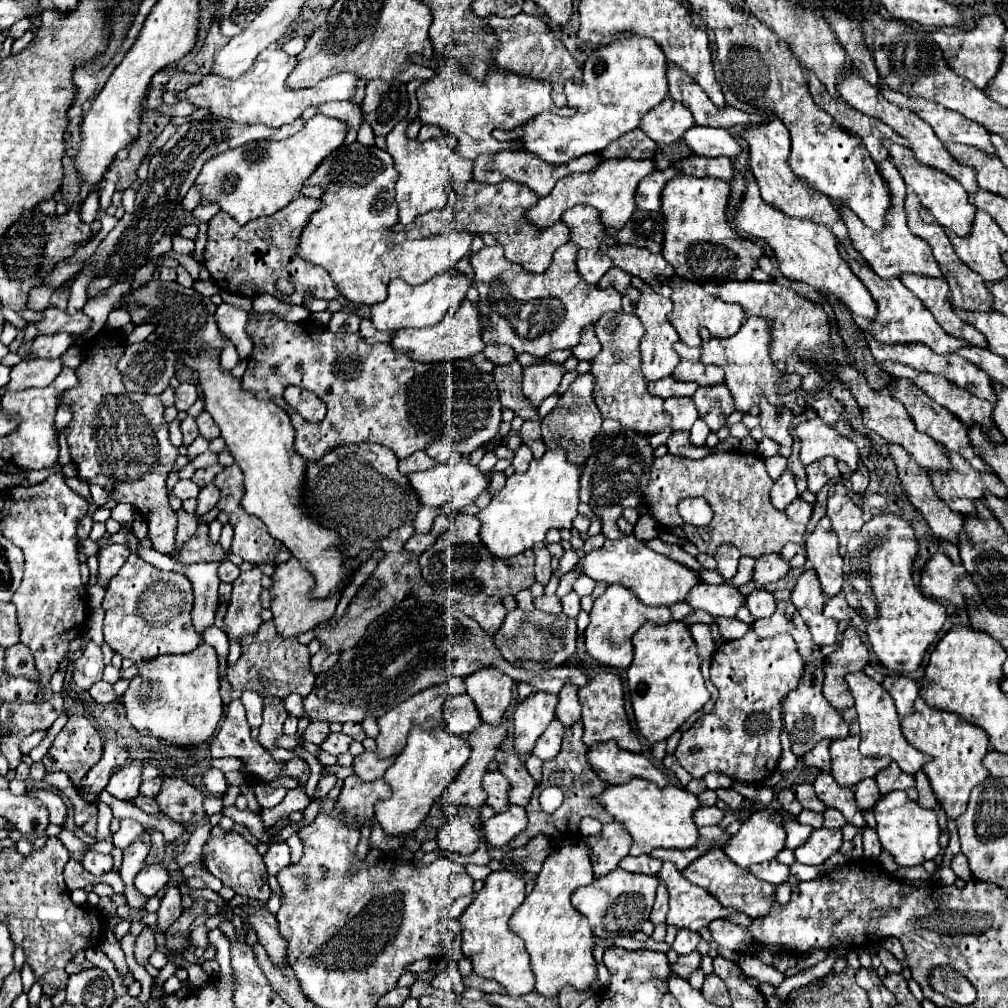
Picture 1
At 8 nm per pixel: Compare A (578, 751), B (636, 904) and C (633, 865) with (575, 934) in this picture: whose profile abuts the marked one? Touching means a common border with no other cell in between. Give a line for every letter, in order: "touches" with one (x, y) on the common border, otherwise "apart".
A: touches (567, 844)
B: touches (578, 911)
C: apart

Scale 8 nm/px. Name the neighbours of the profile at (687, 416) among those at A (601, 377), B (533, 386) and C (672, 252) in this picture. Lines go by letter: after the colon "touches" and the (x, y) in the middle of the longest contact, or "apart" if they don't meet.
A: touches (666, 412)
B: apart
C: apart

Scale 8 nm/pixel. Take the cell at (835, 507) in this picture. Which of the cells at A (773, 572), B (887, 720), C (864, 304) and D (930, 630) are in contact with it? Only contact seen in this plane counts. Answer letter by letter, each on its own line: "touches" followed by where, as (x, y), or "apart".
A: apart
B: apart
C: apart
D: touches (850, 538)

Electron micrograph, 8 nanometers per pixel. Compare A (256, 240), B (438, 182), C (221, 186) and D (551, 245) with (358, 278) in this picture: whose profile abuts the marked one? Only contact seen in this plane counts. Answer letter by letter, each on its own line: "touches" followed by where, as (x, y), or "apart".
A: touches (309, 261)
B: touches (395, 183)
C: touches (323, 159)
D: touches (447, 233)

